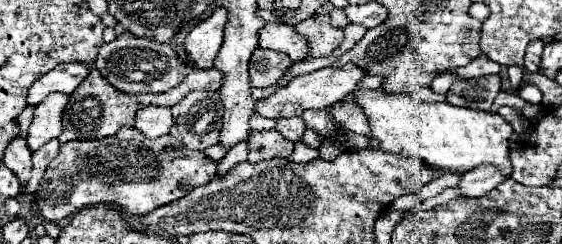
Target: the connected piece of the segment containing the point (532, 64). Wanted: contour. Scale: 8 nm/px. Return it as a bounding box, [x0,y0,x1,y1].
[524,39,544,71]

